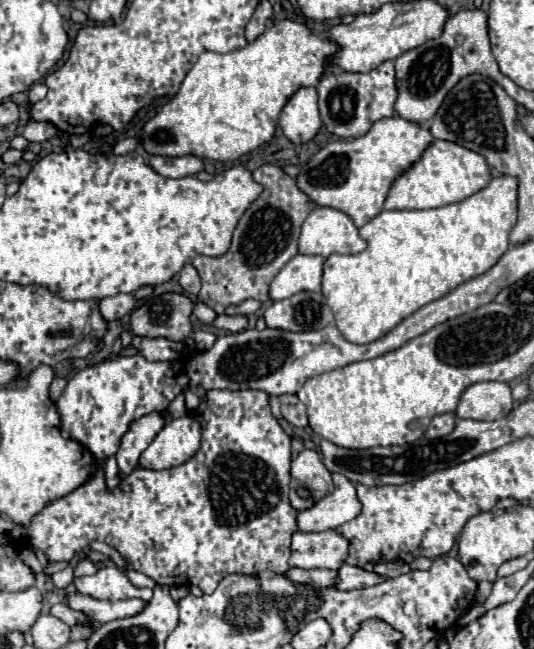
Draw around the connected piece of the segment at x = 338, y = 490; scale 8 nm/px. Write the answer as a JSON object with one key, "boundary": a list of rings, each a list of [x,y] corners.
{"boundary":[[[332,474],[334,490],[318,500],[312,508],[300,510],[296,516],[298,532],[324,532],[350,522],[360,514],[360,500],[356,496],[354,484],[344,476]]]}

